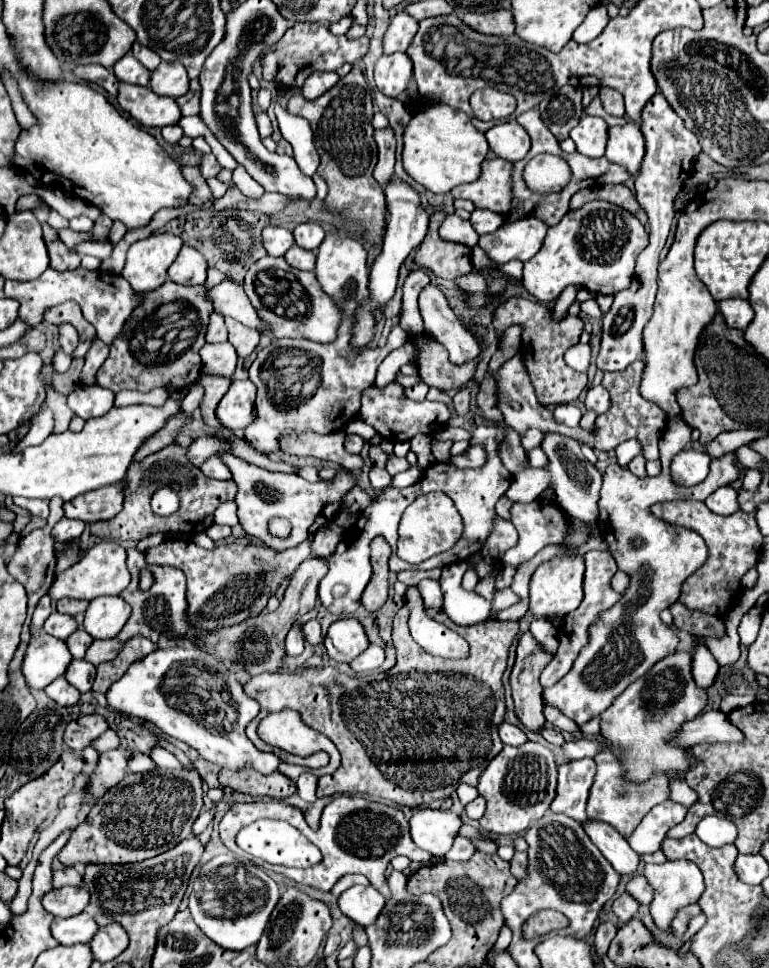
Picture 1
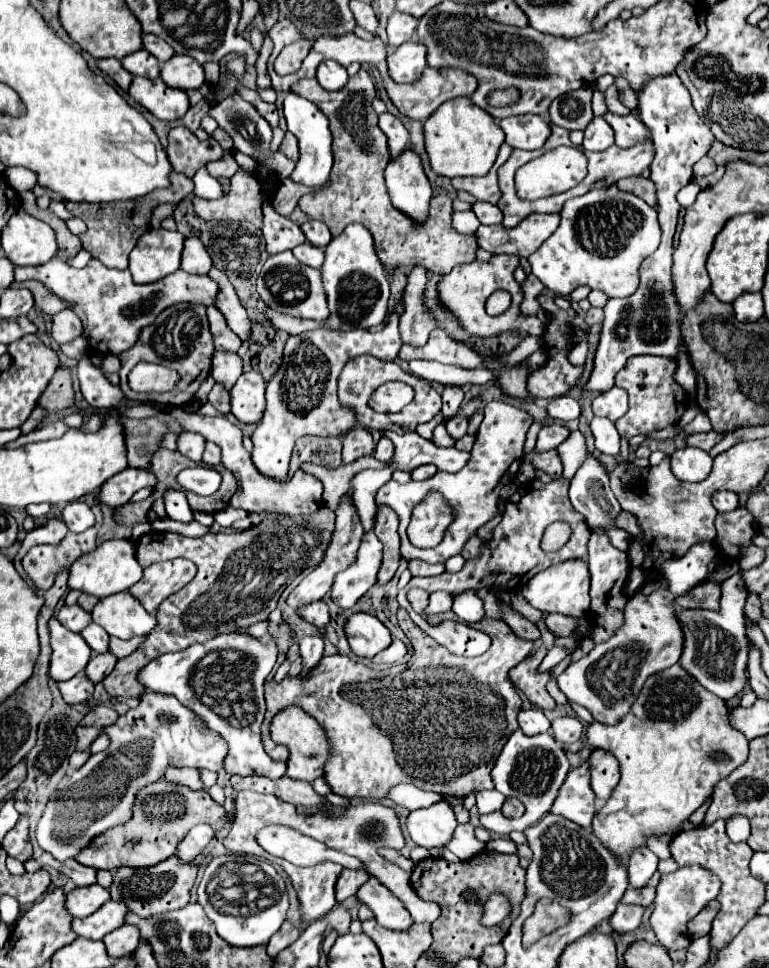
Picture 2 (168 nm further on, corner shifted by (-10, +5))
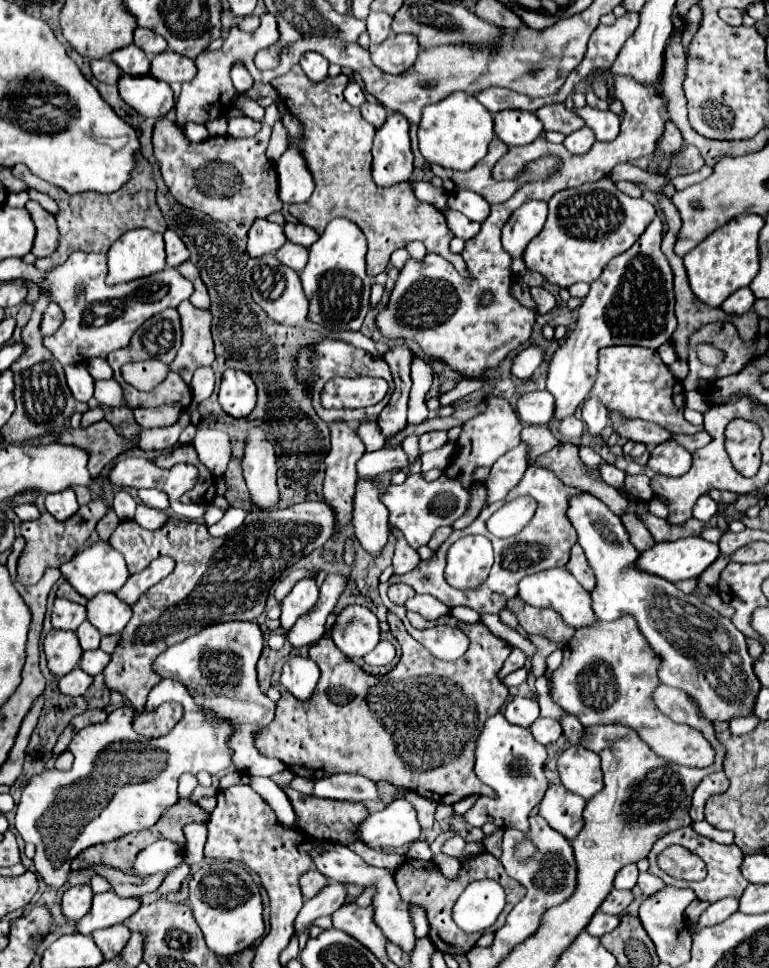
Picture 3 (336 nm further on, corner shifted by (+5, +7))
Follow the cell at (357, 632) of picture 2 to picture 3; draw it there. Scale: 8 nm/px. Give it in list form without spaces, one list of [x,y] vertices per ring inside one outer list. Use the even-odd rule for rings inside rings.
[[[348,605],[338,617],[330,633],[336,647],[348,657],[364,657],[380,641],[376,615],[362,605]]]

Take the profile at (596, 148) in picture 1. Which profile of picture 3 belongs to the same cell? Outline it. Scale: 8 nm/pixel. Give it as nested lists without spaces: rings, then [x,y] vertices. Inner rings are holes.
[[[582,127],[574,133],[570,133],[566,139],[564,139],[564,147],[570,151],[570,153],[586,153],[590,151],[590,147],[594,145],[596,137],[594,137],[594,131],[590,127]]]

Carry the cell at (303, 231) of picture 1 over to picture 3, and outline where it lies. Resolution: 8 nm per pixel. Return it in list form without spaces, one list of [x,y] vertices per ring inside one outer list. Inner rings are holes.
[[[288,221],[288,223],[284,225],[284,233],[286,233],[288,241],[298,243],[298,245],[302,245],[302,247],[310,247],[310,245],[312,245],[314,241],[318,241],[318,237],[320,237],[312,227],[302,225],[302,223],[292,223],[292,221]]]

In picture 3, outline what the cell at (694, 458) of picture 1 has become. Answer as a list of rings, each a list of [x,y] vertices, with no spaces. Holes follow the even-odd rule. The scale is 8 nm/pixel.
[[[666,441],[652,449],[648,467],[668,477],[680,477],[690,469],[690,463],[692,455],[682,445],[678,445],[676,441]]]

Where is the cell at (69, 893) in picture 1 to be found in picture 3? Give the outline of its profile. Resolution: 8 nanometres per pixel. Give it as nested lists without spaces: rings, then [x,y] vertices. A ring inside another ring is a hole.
[[[86,883],[66,889],[62,895],[62,903],[60,903],[64,917],[68,921],[76,921],[76,919],[84,917],[92,905],[92,895],[94,893],[92,893],[90,885],[86,885]]]

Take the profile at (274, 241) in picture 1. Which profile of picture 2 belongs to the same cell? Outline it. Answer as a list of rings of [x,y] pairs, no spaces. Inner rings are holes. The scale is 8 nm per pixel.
[[[271,203],[263,205],[263,237],[265,237],[265,249],[269,255],[275,255],[279,251],[287,251],[297,247],[305,241],[303,231],[299,225],[289,221],[287,217],[281,217]]]

